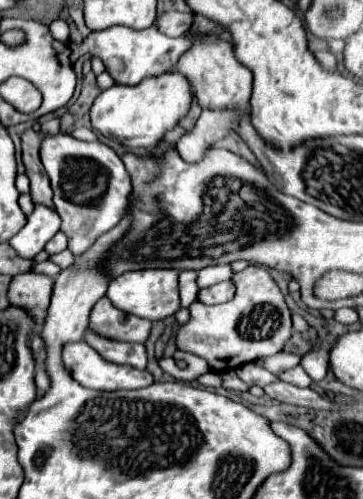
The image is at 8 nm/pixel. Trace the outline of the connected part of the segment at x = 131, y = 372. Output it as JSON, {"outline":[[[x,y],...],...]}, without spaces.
{"outline":[[[86,341],[66,343],[62,357],[70,375],[86,389],[142,389],[154,383],[150,371],[140,371],[130,365],[114,365],[110,361],[104,361]]]}

